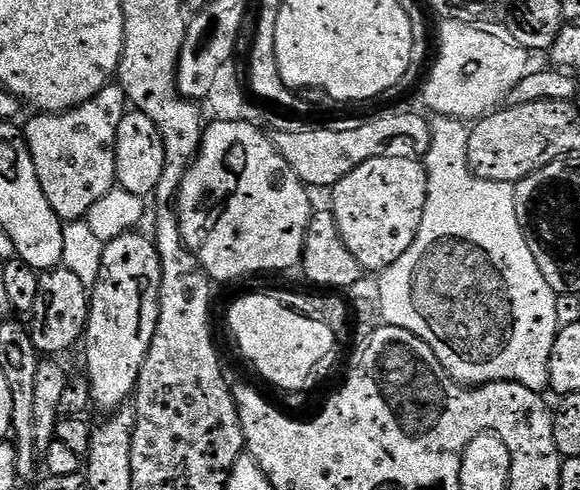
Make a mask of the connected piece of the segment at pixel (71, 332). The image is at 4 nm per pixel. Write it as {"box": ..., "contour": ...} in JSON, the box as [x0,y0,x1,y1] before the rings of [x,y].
{"box":[28,267,90,355],"contour":[[[63,267],[48,270],[40,276],[40,291],[36,294],[36,307],[28,317],[28,328],[32,343],[38,348],[39,354],[58,355],[65,349],[70,349],[74,344],[83,340],[86,324],[90,321],[90,293],[88,288],[72,274],[71,271]]]}

